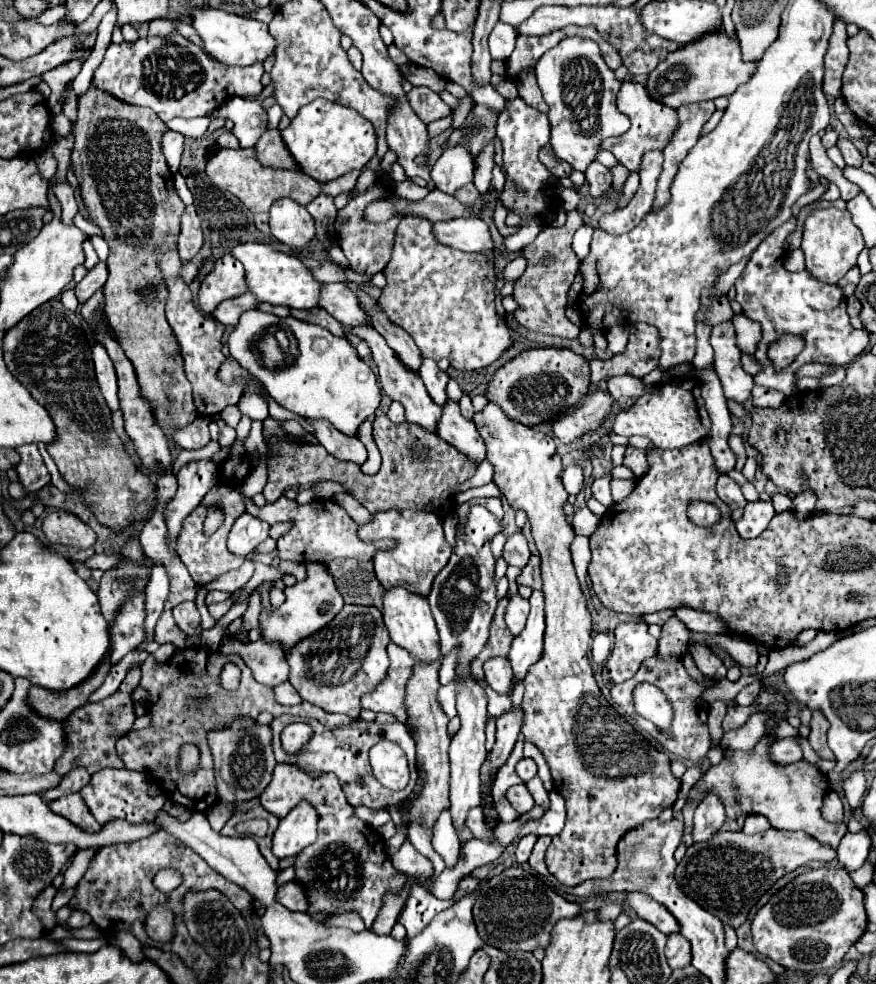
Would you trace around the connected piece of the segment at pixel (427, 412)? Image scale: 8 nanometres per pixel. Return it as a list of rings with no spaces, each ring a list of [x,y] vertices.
[[[364,323],[364,325],[356,325],[356,327],[346,327],[346,331],[352,331],[358,339],[362,339],[362,341],[368,343],[368,347],[372,349],[372,359],[374,359],[374,363],[378,365],[378,379],[380,379],[380,385],[382,385],[384,393],[386,393],[390,399],[400,401],[400,403],[404,405],[404,409],[406,409],[406,419],[412,421],[412,423],[422,425],[424,429],[434,431],[434,429],[436,429],[436,419],[440,417],[440,405],[436,405],[436,403],[432,401],[432,397],[428,397],[428,391],[426,391],[426,387],[424,387],[420,375],[418,375],[416,371],[408,369],[408,367],[398,359],[398,355],[388,347],[386,339],[384,339],[372,325]]]

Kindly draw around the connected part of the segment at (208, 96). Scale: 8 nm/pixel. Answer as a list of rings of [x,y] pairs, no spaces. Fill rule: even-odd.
[[[180,33],[168,37],[142,37],[134,43],[112,43],[104,61],[94,71],[92,83],[114,93],[118,99],[156,109],[160,119],[204,117],[234,95],[256,97],[262,93],[262,63],[250,67],[230,67],[208,57],[204,49],[184,39]]]

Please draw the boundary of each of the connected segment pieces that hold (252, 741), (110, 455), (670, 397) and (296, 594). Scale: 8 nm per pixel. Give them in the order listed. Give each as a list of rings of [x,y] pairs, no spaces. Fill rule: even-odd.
[[[236,719],[230,727],[222,731],[210,731],[208,743],[210,743],[212,757],[214,757],[218,803],[222,805],[242,803],[242,801],[258,797],[264,791],[264,787],[268,787],[274,765],[276,765],[276,759],[272,753],[270,727],[256,725],[254,719]],[[222,781],[226,785],[222,785]]]
[[[56,297],[40,305],[36,311],[32,311],[32,315],[28,315],[28,319],[22,319],[12,331],[8,331],[8,335],[4,335],[2,339],[2,351],[4,351],[4,361],[8,371],[52,415],[52,421],[56,427],[56,439],[52,443],[46,443],[46,451],[56,461],[62,477],[66,477],[66,481],[70,481],[80,491],[84,491],[84,501],[90,503],[98,521],[114,531],[120,531],[134,521],[142,521],[152,507],[154,487],[150,485],[148,477],[138,471],[130,453],[124,451],[120,437],[112,429],[112,411],[104,403],[104,397],[100,395],[100,389],[94,377],[92,351],[90,351],[88,331],[84,327],[82,317],[66,309],[60,297]]]
[[[690,377],[682,387],[658,387],[656,393],[644,393],[632,399],[632,405],[620,409],[612,427],[618,435],[644,435],[658,449],[678,449],[694,441],[706,439],[710,431],[710,415],[700,395],[700,381]]]
[[[308,563],[306,565],[306,579],[298,581],[292,587],[286,587],[286,601],[276,607],[274,611],[262,611],[260,613],[260,635],[264,641],[268,643],[278,643],[284,651],[292,649],[294,645],[298,645],[300,641],[304,641],[306,637],[314,635],[316,631],[320,631],[322,627],[326,627],[330,623],[332,617],[336,617],[342,607],[344,607],[344,599],[340,595],[340,591],[336,589],[332,577],[328,575],[328,567],[320,565],[320,563]]]

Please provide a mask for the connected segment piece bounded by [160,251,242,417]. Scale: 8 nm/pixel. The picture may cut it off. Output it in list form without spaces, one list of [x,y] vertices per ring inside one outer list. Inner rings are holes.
[[[166,251],[160,257],[160,267],[164,271],[166,285],[174,285],[174,293],[168,297],[168,303],[166,303],[166,317],[168,317],[170,325],[174,327],[176,339],[180,341],[182,357],[184,357],[184,361],[188,361],[188,381],[192,383],[192,389],[194,389],[194,403],[196,403],[198,415],[212,417],[212,415],[220,413],[224,407],[236,405],[242,395],[240,385],[228,387],[228,385],[220,383],[220,379],[216,379],[216,367],[220,367],[220,363],[224,361],[224,355],[220,351],[224,327],[220,323],[216,323],[212,317],[204,317],[204,313],[200,313],[196,309],[196,305],[192,301],[192,293],[180,277],[182,263],[180,263],[180,257],[176,251]]]

